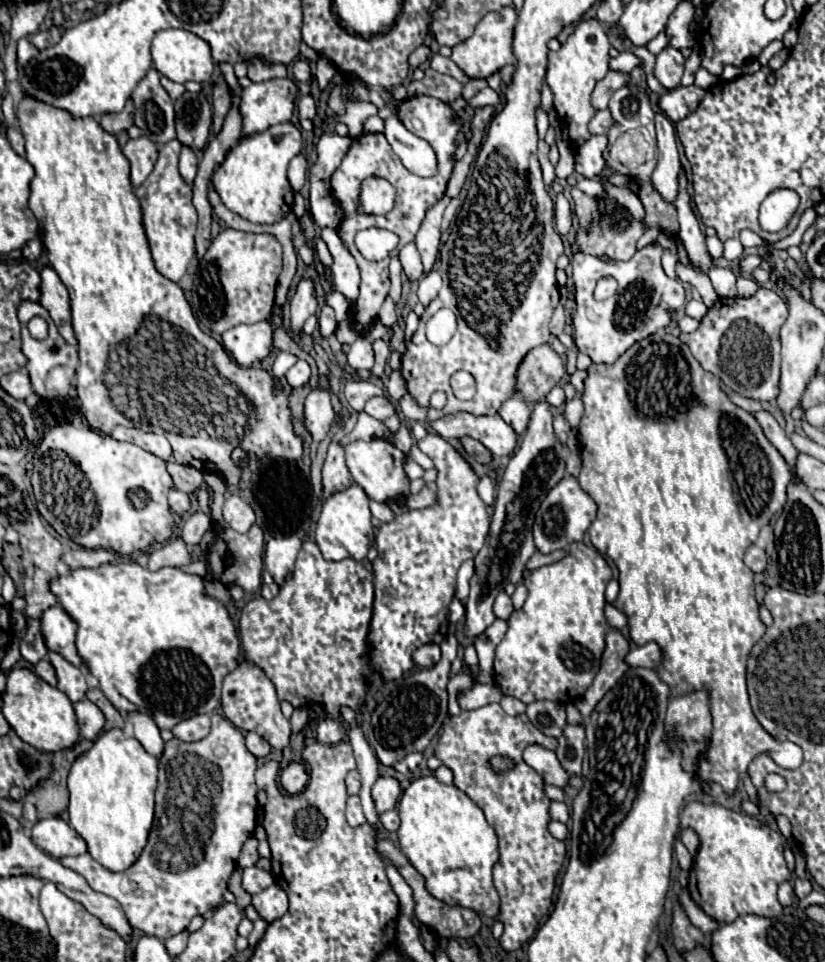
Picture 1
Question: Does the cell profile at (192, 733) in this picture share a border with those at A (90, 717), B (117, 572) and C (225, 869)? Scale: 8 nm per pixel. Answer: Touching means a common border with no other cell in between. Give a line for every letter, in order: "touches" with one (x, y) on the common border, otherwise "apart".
A: apart
B: touches (189, 717)
C: touches (198, 739)

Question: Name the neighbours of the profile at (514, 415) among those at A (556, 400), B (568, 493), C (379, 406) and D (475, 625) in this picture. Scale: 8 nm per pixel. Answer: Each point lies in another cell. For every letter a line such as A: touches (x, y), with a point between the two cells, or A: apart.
A: apart
B: apart
C: apart
D: touches (528, 421)

